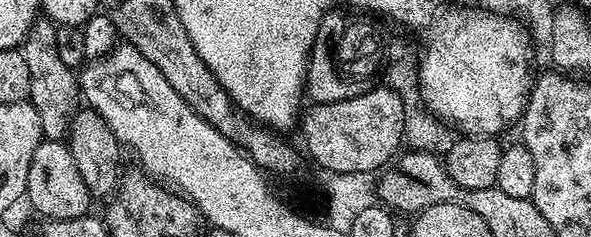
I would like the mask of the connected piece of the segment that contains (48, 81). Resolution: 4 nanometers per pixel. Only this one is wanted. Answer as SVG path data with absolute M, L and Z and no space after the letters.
M43 16L37 17L30 32L24 37L22 53L26 60L26 69L30 71L30 92L27 101L38 112L44 138L50 142L64 142L72 117L81 109L82 95L78 74L73 67L62 64L58 57L58 43L54 40L56 23Z

